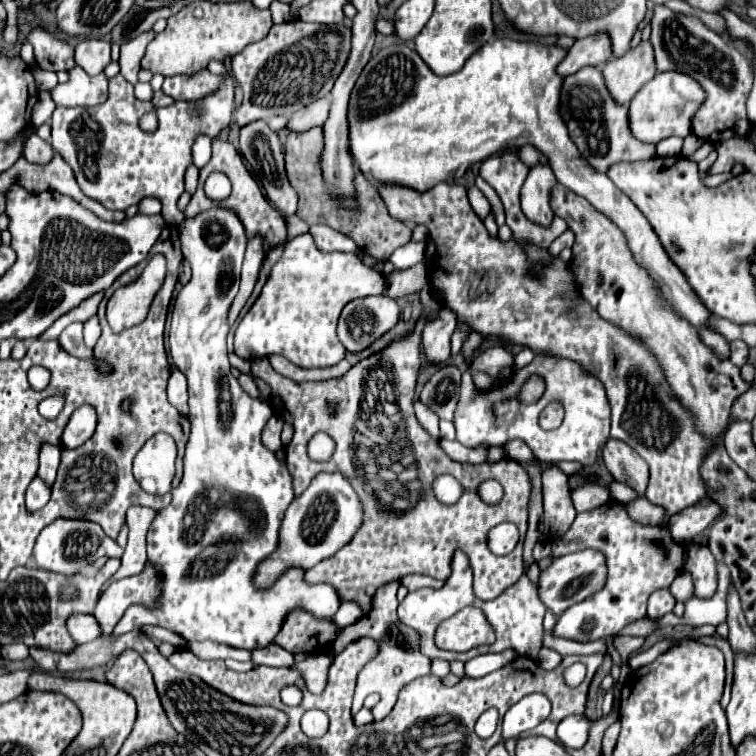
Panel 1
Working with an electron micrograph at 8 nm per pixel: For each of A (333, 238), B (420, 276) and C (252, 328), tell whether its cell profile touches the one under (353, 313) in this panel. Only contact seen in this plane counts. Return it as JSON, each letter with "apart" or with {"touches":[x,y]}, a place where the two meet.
{"A":"apart","B":{"touches":[389,296]},"C":{"touches":[340,314]}}

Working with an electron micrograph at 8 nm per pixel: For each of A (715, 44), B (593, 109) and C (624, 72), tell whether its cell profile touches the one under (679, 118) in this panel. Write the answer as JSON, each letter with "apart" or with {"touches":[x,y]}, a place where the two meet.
{"A":{"touches":[698,85]},"B":{"touches":[633,133]},"C":{"touches":[641,87]}}

